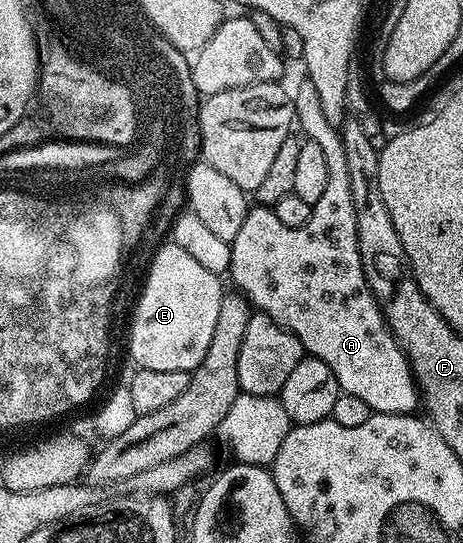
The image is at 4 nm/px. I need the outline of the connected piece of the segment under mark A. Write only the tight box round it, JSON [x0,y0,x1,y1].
[228,79,420,414]

